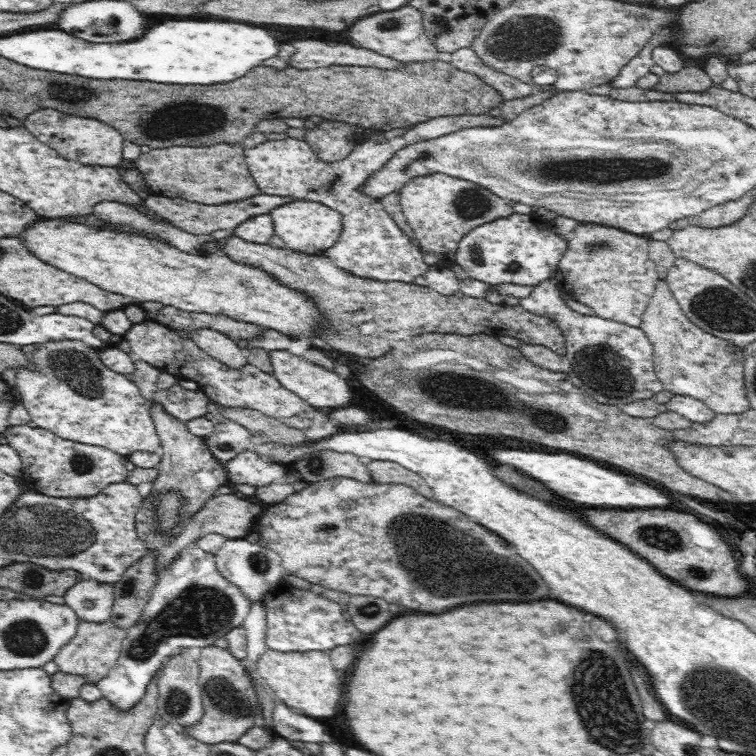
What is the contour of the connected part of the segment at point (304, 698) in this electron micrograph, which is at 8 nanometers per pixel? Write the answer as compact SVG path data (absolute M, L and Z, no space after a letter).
M268 649L253 666L266 681L266 686L270 686L284 704L302 710L306 716L324 718L336 714L336 706L342 698L342 676L338 670L334 670L326 652L280 652Z

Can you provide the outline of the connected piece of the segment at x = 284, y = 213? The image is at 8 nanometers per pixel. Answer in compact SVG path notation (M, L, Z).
M290 201L274 208L269 214L274 223L274 234L283 240L284 246L306 255L324 255L338 242L343 226L343 216L338 211L314 201Z

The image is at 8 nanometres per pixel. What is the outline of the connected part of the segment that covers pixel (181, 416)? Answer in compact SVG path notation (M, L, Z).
M177 382L166 389L166 394L166 400L160 400L162 407L178 421L208 416L207 406L211 400L204 391L188 390Z

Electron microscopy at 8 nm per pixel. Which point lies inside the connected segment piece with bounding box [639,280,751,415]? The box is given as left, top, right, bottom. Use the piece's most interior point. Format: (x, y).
(690, 362)

